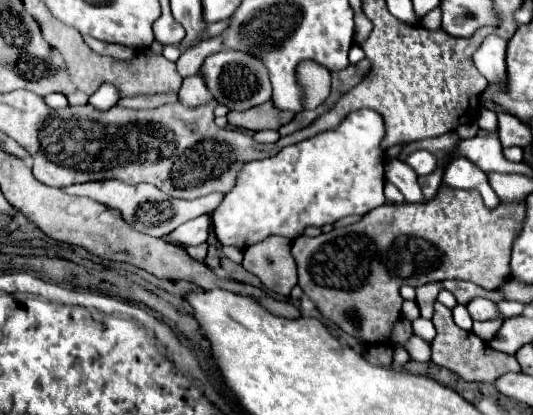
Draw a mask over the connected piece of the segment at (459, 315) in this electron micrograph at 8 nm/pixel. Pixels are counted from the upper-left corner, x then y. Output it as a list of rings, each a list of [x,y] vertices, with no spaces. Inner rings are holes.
[[[458,304],[452,312],[454,312],[454,322],[456,322],[460,328],[464,328],[464,330],[472,330],[472,318],[470,318],[466,306]]]

